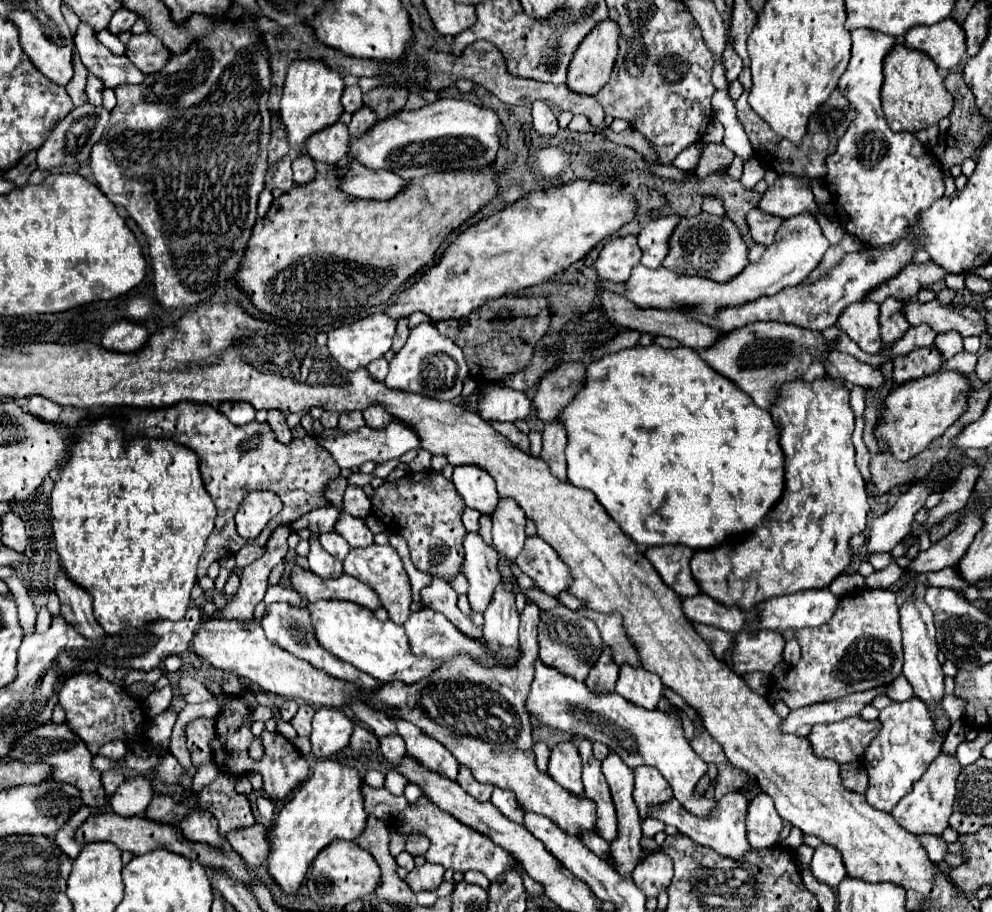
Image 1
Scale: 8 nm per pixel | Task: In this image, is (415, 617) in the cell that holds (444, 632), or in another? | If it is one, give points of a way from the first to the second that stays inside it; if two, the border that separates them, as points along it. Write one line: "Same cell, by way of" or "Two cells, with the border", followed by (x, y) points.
Same cell, by way of (417, 625)

